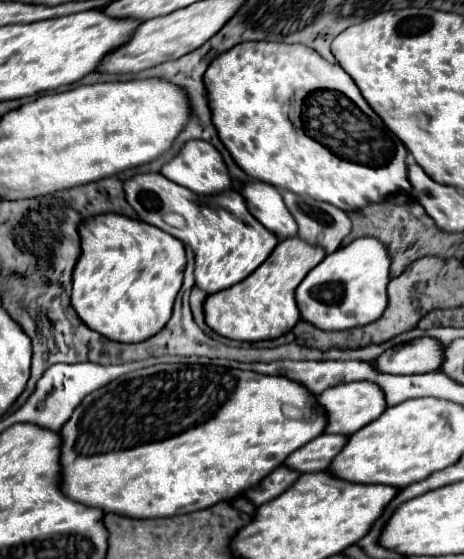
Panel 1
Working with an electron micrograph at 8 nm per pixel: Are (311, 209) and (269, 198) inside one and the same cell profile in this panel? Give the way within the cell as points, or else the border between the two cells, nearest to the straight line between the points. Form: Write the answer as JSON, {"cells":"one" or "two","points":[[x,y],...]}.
{"cells":"two","points":[[280,191],[283,202],[287,207],[287,210],[289,210],[291,216],[293,216],[293,218],[295,219],[295,222],[297,222],[298,236]]}

